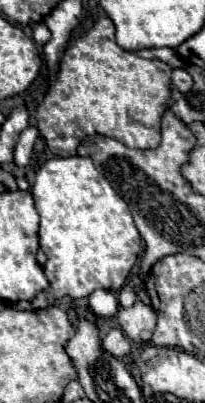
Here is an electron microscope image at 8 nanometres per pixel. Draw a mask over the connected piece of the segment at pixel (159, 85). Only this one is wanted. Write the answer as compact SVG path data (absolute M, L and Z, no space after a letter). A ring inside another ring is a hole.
M107 16L95 20L95 26L77 38L75 44L67 46L63 52L59 72L55 76L53 86L49 86L45 100L37 106L35 126L45 140L47 148L61 158L69 158L75 154L79 142L85 136L101 134L119 140L129 148L157 148L161 140L161 116L167 108L167 100L171 98L171 68L161 60L145 60L133 52L125 52L115 42L115 26Z

